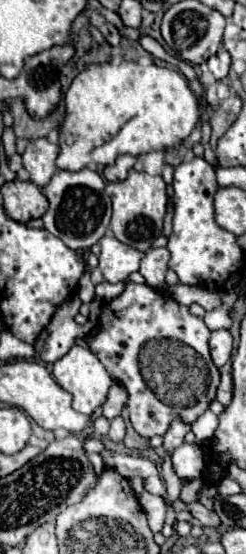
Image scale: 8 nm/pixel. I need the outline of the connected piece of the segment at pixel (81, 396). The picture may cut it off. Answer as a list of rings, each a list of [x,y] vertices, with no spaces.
[[[79,345],[61,357],[53,365],[55,381],[73,395],[73,409],[89,415],[101,407],[107,399],[111,377],[103,363],[89,351]]]

